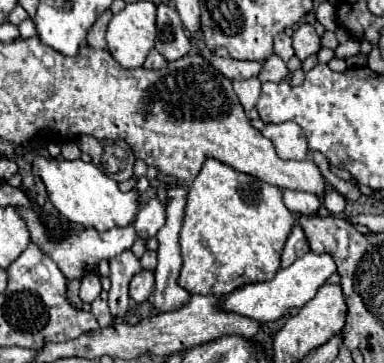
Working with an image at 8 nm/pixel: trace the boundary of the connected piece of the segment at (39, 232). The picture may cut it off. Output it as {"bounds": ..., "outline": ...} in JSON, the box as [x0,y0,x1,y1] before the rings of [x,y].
{"bounds":[17,207,137,279],"outline":[[[17,207],[17,213],[19,213],[21,219],[27,223],[31,241],[37,243],[39,249],[57,263],[57,267],[63,271],[63,275],[65,275],[67,279],[81,279],[85,273],[93,271],[93,269],[99,265],[99,261],[103,261],[103,259],[113,259],[115,255],[123,253],[125,249],[131,249],[133,241],[137,239],[133,225],[123,227],[123,229],[115,227],[115,229],[109,229],[109,231],[105,231],[105,233],[99,233],[99,231],[95,231],[93,227],[89,227],[89,229],[71,229],[71,231],[67,231],[65,237],[55,239],[55,237],[51,237],[49,229],[47,229],[45,223],[43,223],[43,215],[41,215],[37,209],[33,209],[33,207]]]}

